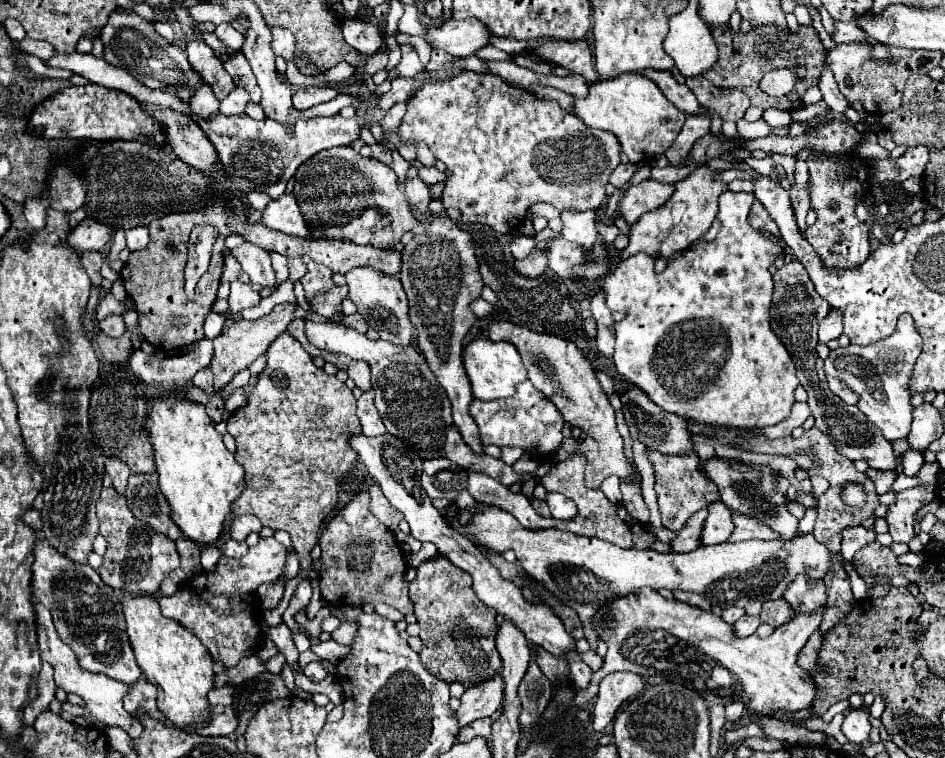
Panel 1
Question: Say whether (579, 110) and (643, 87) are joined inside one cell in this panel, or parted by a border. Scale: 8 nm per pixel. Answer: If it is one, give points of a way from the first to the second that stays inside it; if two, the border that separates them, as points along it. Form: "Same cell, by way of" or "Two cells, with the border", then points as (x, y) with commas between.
Same cell, by way of (638, 94)

